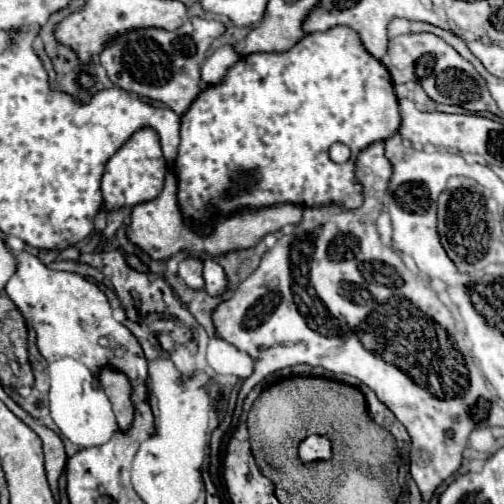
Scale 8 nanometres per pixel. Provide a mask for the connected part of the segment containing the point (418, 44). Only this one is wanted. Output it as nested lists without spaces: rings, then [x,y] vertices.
[[[414,33],[390,39],[388,53],[382,57],[382,65],[390,71],[394,83],[408,83],[412,79],[418,79],[428,97],[436,103],[460,105],[474,113],[494,111],[496,115],[500,115],[496,103],[492,103],[486,81],[480,77],[480,73],[452,45],[448,45],[444,39],[436,35]]]

